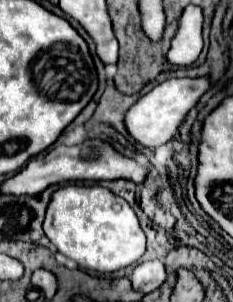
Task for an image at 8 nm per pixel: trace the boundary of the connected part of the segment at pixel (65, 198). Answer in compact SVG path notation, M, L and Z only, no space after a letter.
M60 186L48 204L44 232L48 240L66 258L74 260L82 270L118 272L134 266L146 252L146 234L130 204L102 186Z

